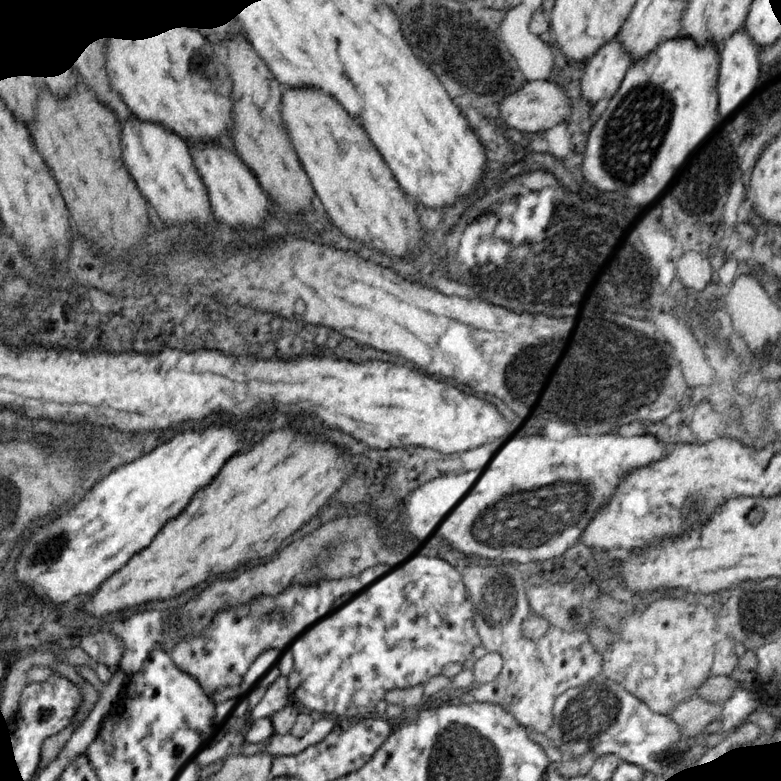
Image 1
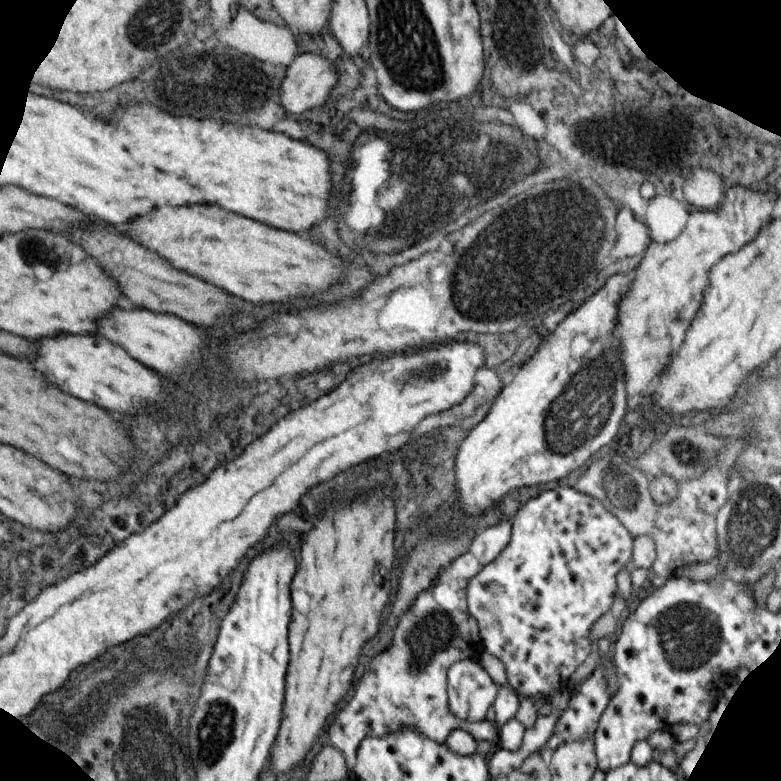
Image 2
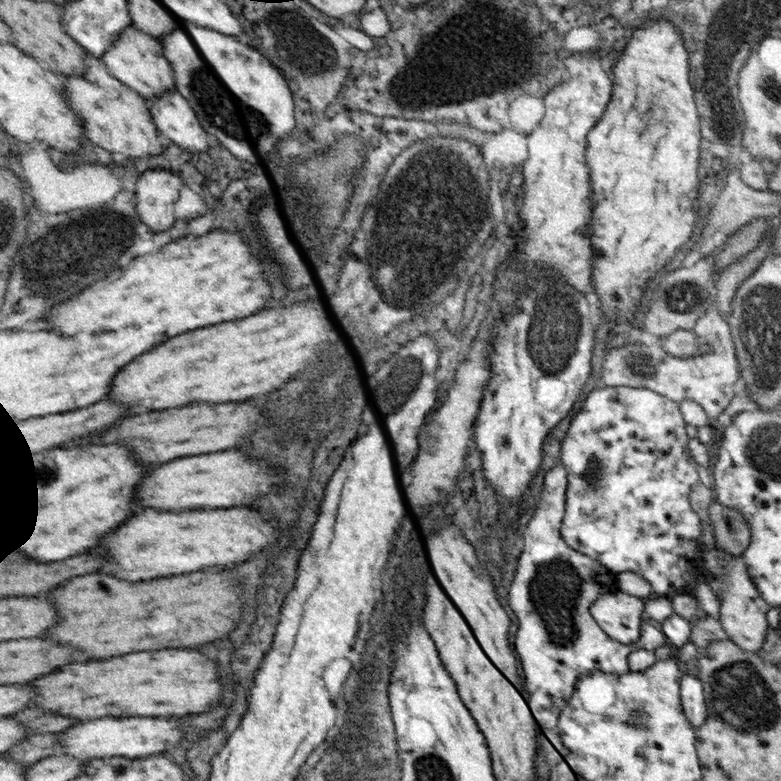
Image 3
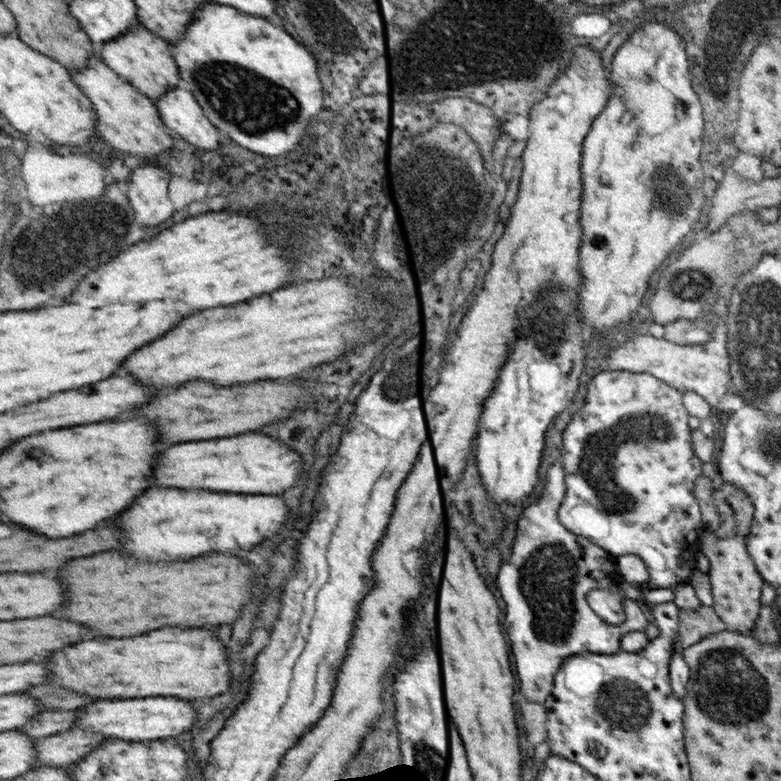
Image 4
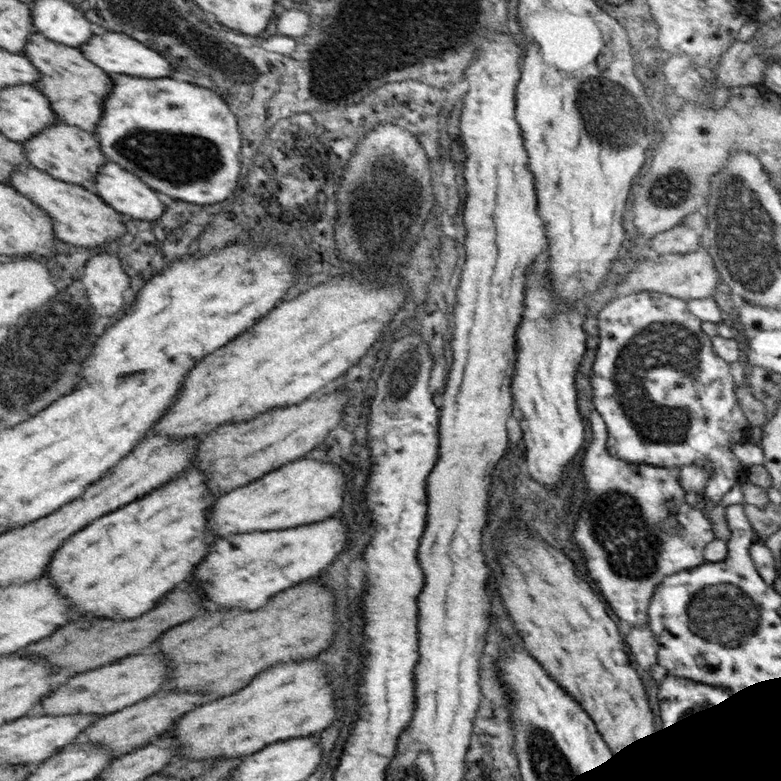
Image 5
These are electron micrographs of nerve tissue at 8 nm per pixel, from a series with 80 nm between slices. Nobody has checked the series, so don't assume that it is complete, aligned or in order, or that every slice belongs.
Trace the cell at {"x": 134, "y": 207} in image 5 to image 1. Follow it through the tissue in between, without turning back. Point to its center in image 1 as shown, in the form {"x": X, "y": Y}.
{"x": 604, "y": 76}

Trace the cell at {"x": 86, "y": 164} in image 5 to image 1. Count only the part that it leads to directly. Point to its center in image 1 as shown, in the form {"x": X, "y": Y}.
{"x": 656, "y": 16}

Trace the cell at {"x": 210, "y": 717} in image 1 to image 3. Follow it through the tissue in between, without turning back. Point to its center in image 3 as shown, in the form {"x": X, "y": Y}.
{"x": 626, "y": 734}

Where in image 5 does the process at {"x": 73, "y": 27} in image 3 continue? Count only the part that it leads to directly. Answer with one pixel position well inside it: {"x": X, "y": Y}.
{"x": 21, "y": 112}

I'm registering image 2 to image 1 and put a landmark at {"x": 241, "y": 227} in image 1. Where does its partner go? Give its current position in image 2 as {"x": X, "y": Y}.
{"x": 167, "y": 357}

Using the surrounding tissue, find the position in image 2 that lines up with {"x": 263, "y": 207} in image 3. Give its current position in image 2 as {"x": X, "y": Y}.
{"x": 375, "y": 151}

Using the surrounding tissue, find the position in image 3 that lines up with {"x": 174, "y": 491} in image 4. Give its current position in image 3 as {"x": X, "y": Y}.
{"x": 181, "y": 506}

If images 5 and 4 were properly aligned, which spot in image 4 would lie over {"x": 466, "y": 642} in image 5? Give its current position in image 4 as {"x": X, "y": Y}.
{"x": 389, "y": 654}

